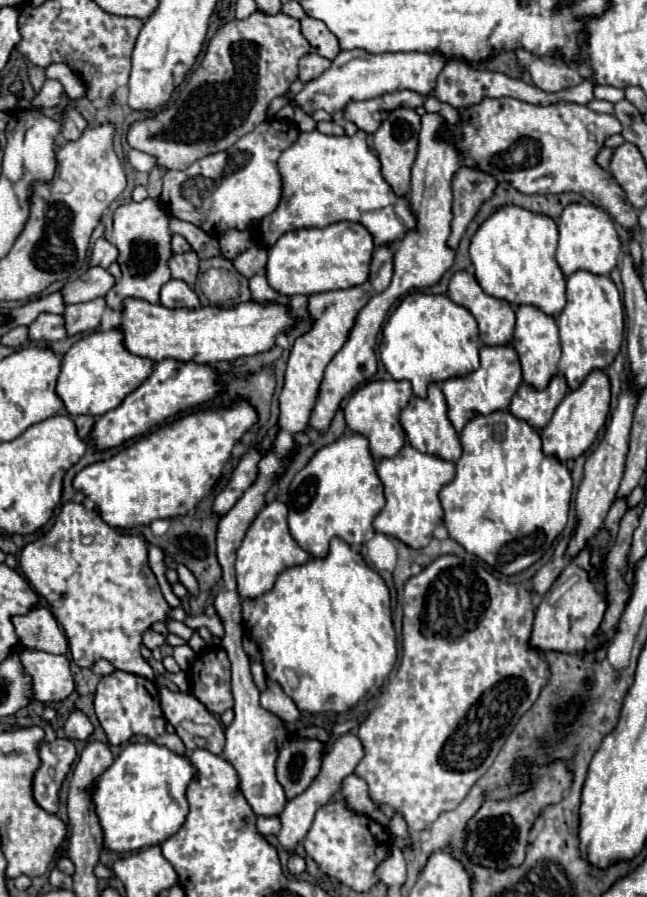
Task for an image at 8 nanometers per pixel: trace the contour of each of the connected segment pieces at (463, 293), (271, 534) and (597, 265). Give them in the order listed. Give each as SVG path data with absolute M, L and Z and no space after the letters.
M454 273L450 279L448 295L454 303L470 309L478 321L480 339L486 345L506 345L512 341L514 307L504 299L486 295L472 273Z
M274 499L256 515L250 529L246 531L242 545L238 547L238 557L236 557L238 591L242 597L248 597L248 599L260 597L262 593L274 587L278 573L282 573L288 567L302 565L308 559L310 555L294 541L294 537L288 531L288 507L282 501Z
M570 203L556 219L556 225L560 231L556 261L564 275L572 275L578 269L586 269L596 275L610 275L610 271L618 263L622 241L620 241L616 223L604 209L592 203Z

